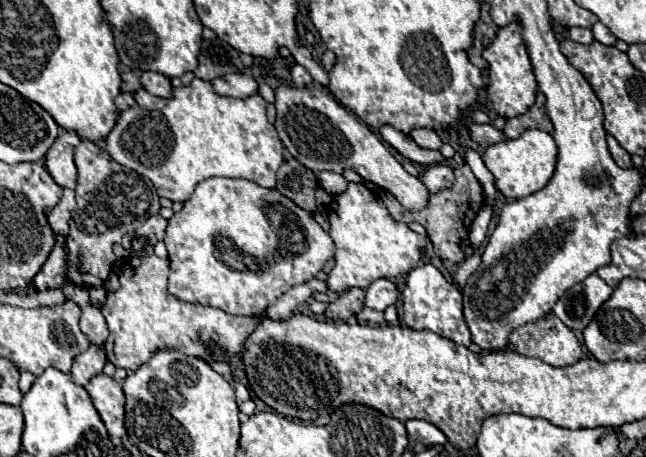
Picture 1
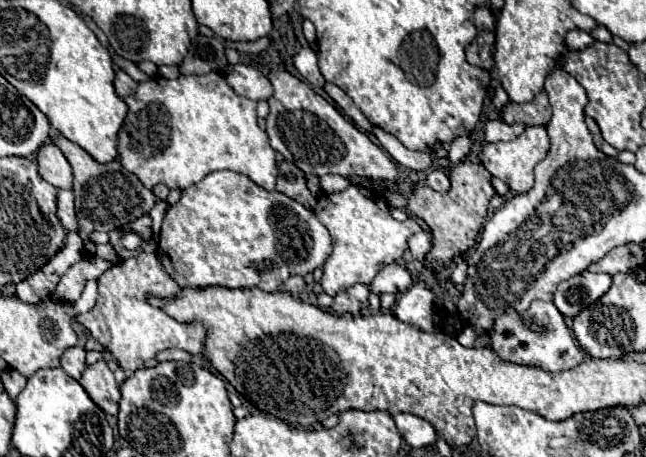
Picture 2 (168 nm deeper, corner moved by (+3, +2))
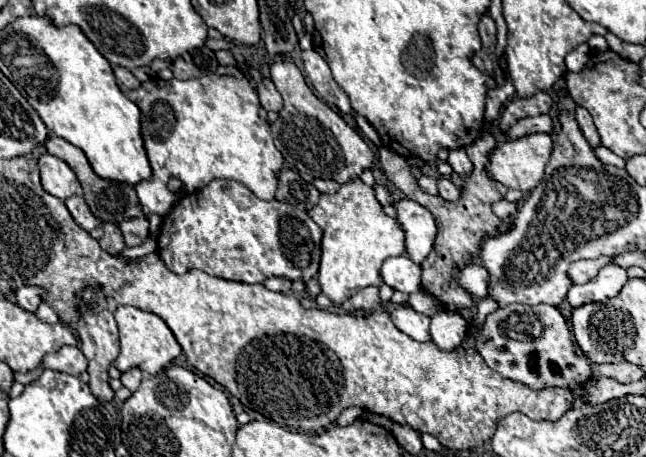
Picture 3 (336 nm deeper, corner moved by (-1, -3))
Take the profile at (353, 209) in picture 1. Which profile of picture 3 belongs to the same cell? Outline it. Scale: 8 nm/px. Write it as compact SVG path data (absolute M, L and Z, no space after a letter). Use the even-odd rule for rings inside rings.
M361 180L343 184L337 194L321 194L317 206L309 210L309 216L323 228L321 268L317 278L321 290L333 304L341 304L365 286L381 286L383 260L405 252L405 230L395 218L383 212L373 188Z

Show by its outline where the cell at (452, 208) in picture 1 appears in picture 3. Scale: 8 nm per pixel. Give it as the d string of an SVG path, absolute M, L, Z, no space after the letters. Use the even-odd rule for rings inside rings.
M481 134L469 148L465 148L469 160L473 162L473 174L467 176L465 180L465 186L461 190L461 196L457 202L447 202L443 200L441 196L431 196L431 194L425 194L423 190L417 188L417 181L413 177L409 166L407 166L407 160L403 156L397 156L393 150L389 148L381 148L379 152L379 162L381 162L381 168L383 173L388 179L400 190L404 192L405 196L421 206L425 206L433 216L435 216L435 222L437 222L437 240L435 240L435 246L433 246L433 252L423 260L421 264L421 284L423 288L433 294L435 298L439 298L443 302L443 306L447 310L459 310L459 308L469 308L473 304L471 300L471 294L465 292L459 282L457 282L457 274L475 260L475 256L479 256L479 248L483 244L483 240L491 234L497 232L501 220L493 214L491 210L491 204L501 200L507 192L507 188L497 182L495 178L491 178L487 174L487 156L489 152L495 148L495 138L491 134Z

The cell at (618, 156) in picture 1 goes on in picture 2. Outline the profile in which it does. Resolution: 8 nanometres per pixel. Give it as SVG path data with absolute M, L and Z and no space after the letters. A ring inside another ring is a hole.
M585 117L585 123L587 123L587 127L589 127L589 131L591 131L591 135L593 135L593 143L595 143L595 147L599 149L599 151L603 151L605 155L609 155L609 157L617 157L617 149L613 149L613 147L609 147L609 143L605 143L605 139L601 137L601 131L599 131L599 127L597 127L597 123L593 123L593 119L591 117Z

